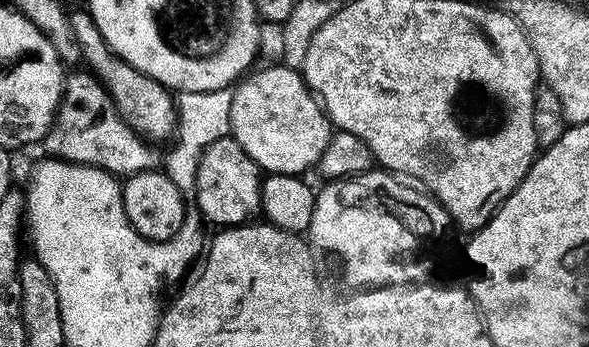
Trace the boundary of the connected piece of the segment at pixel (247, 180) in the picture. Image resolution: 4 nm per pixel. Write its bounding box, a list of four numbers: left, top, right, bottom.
[194,135,263,226]

